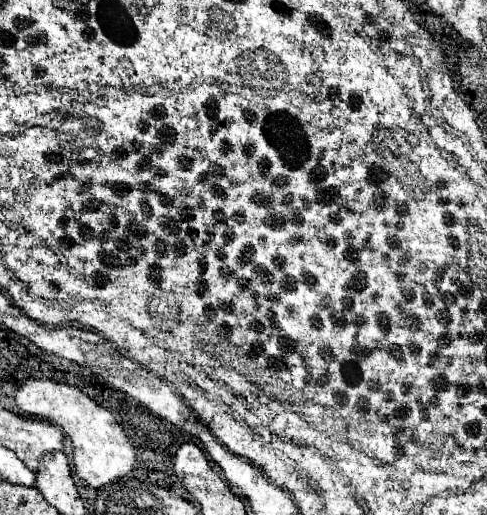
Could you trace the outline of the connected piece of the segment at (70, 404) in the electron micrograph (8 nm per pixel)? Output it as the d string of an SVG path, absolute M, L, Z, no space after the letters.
M28 379L22 387L26 387L26 391L20 391L20 409L30 417L38 417L40 421L48 421L62 429L72 443L76 475L90 487L102 489L106 485L114 485L136 471L136 449L108 409L94 403L80 389L50 379Z

